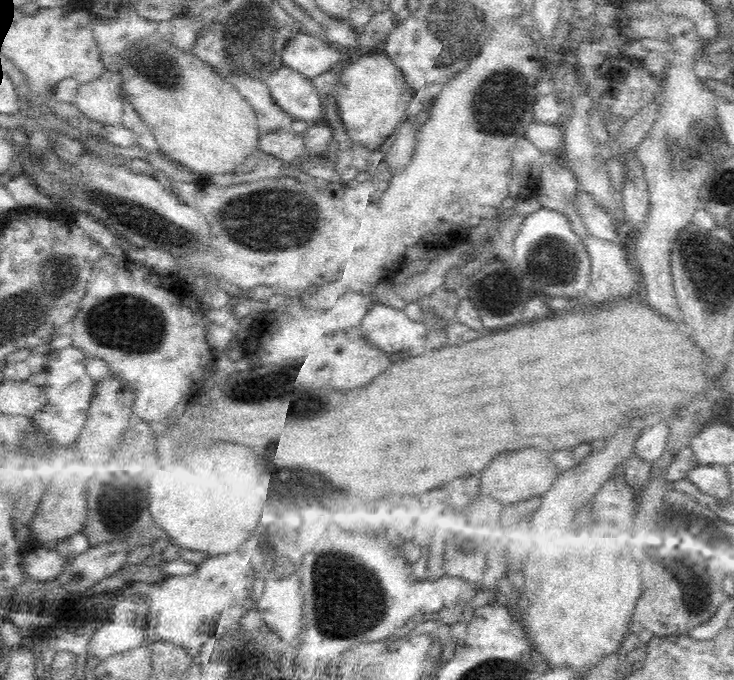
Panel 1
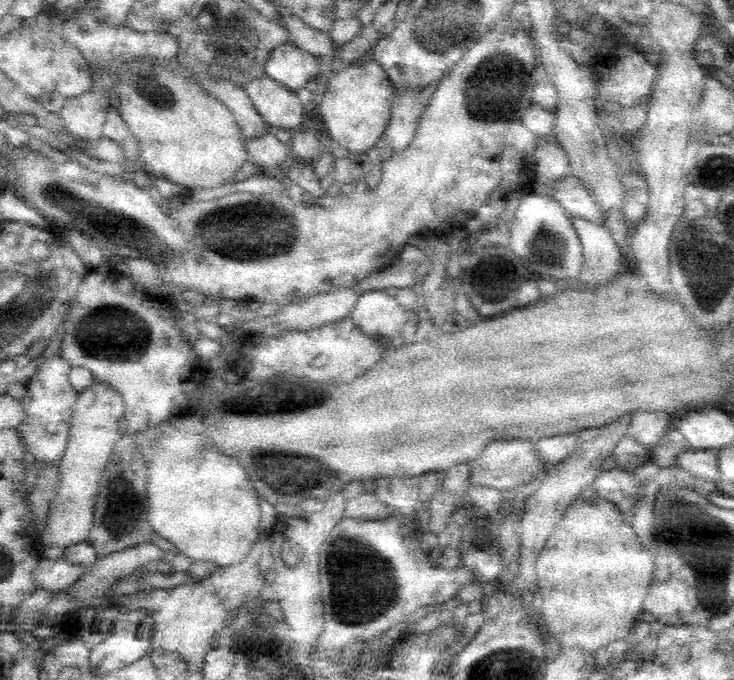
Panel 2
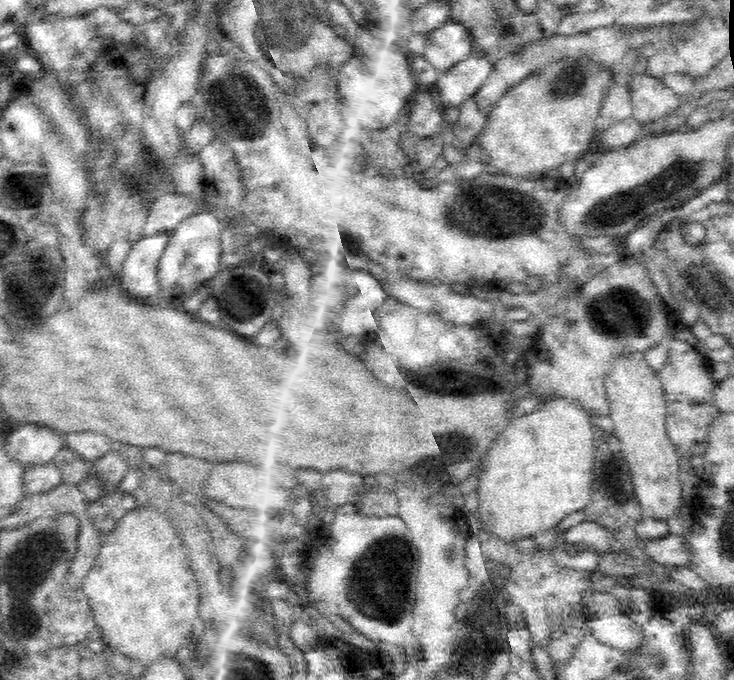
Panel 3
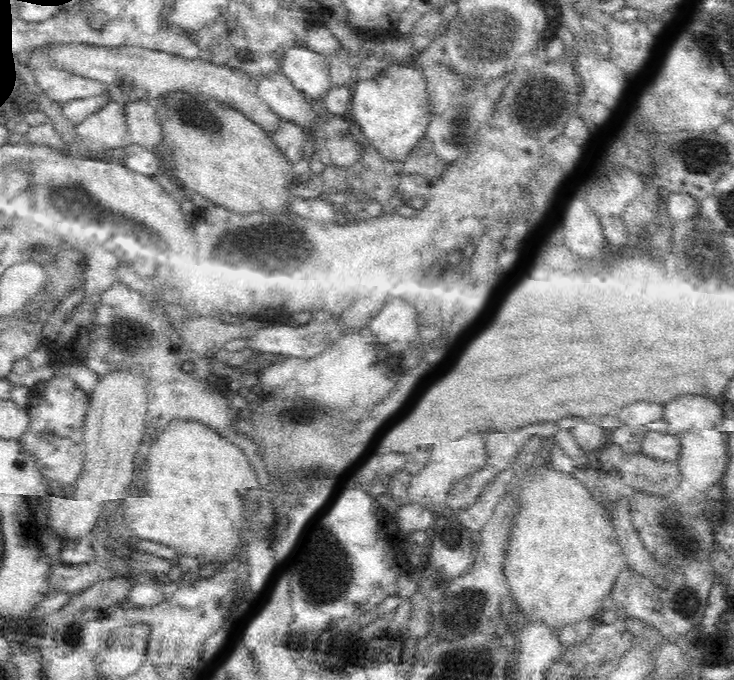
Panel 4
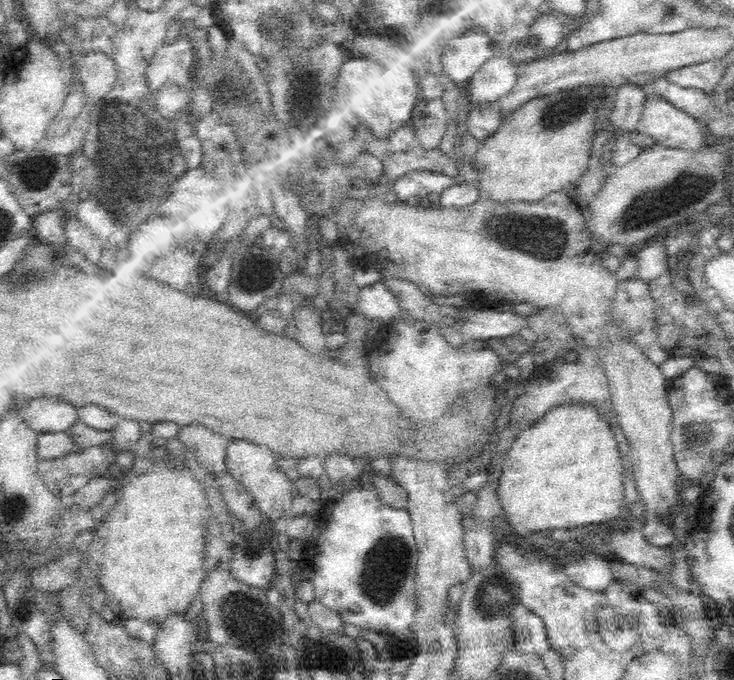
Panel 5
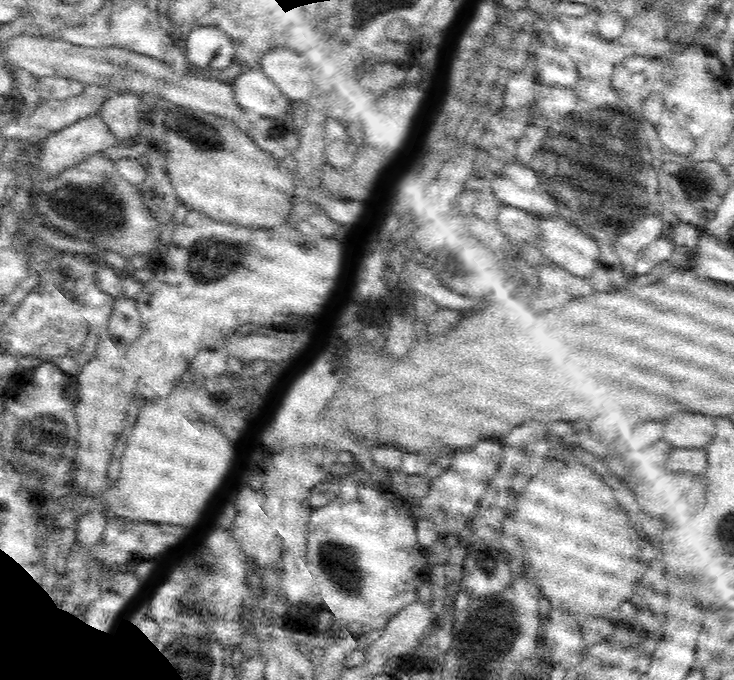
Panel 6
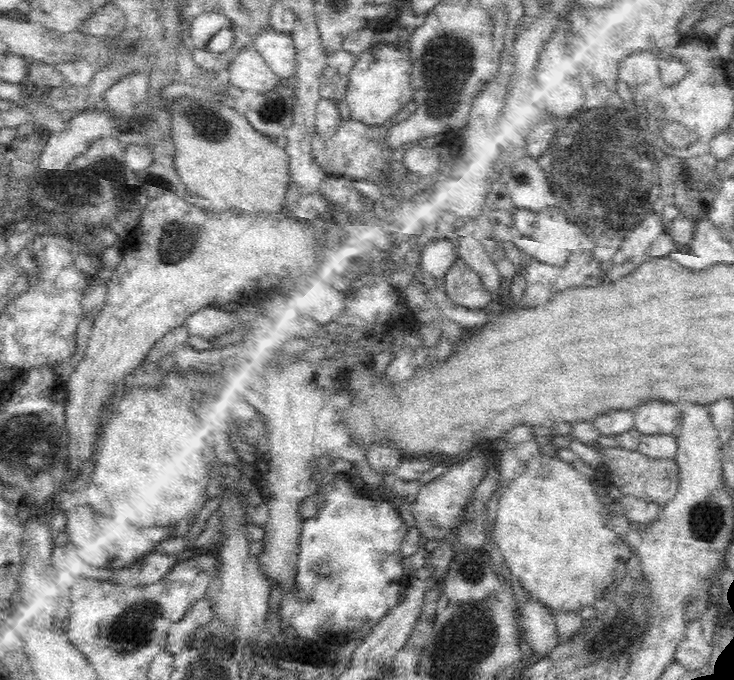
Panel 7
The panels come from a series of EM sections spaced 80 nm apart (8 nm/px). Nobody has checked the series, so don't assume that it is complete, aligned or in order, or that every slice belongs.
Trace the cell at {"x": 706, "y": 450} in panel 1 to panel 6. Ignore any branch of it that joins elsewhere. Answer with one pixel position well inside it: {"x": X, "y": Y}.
{"x": 687, "y": 432}

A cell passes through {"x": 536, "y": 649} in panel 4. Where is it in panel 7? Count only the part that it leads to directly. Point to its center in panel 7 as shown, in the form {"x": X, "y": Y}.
{"x": 537, "y": 624}

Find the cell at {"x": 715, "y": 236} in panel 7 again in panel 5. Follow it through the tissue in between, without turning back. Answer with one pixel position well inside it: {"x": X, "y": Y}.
{"x": 0, "y": 263}

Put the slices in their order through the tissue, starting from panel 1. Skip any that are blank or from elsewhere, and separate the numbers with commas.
1, 2, 3, 4, 5, 6, 7

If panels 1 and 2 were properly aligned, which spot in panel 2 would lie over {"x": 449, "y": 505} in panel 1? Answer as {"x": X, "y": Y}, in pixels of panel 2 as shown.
{"x": 445, "y": 488}

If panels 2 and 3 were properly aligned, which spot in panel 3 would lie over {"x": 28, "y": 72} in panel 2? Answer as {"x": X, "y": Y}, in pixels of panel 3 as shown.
{"x": 703, "y": 53}

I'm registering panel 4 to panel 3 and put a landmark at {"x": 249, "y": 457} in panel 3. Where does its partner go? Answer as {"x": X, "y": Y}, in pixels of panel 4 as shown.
{"x": 476, "y": 424}

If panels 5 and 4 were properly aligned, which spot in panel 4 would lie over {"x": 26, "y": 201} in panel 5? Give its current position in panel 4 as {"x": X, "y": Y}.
{"x": 701, "y": 183}

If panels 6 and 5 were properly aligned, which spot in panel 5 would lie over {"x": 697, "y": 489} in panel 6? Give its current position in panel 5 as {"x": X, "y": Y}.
{"x": 49, "y": 468}

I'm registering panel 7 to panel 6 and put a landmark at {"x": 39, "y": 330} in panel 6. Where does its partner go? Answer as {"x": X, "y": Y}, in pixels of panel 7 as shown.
{"x": 32, "y": 332}

